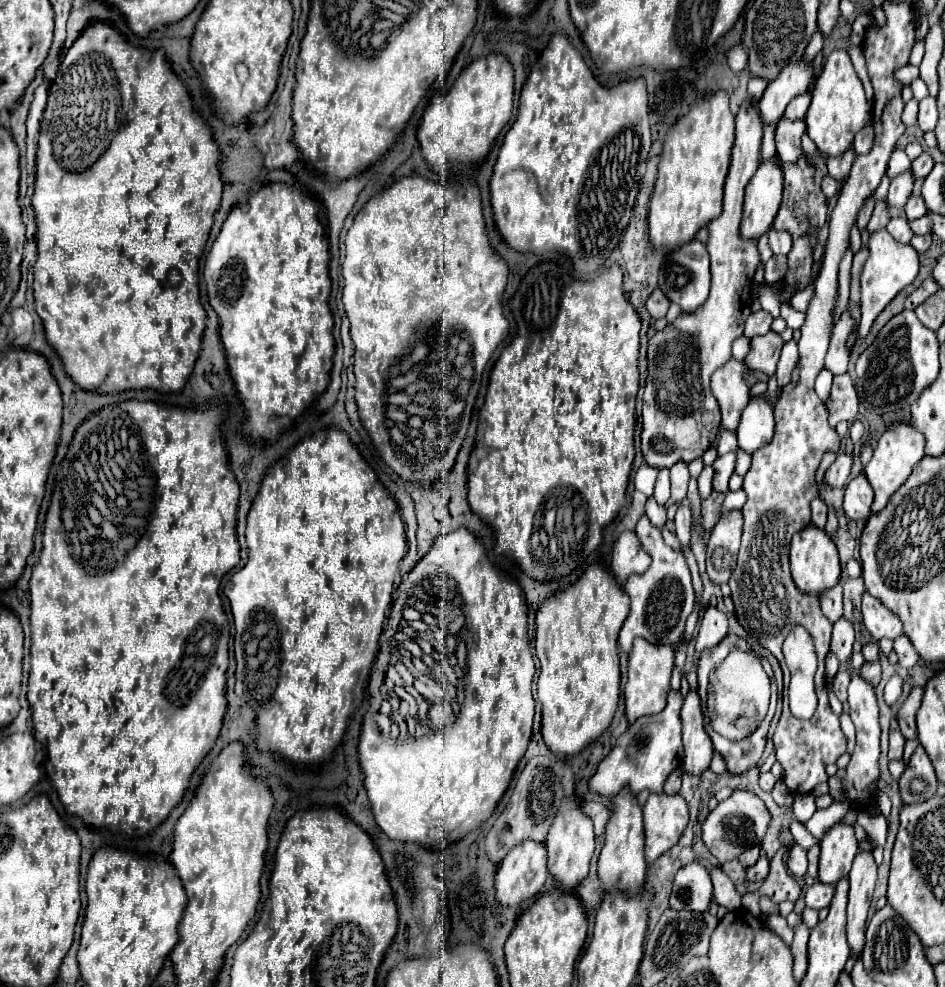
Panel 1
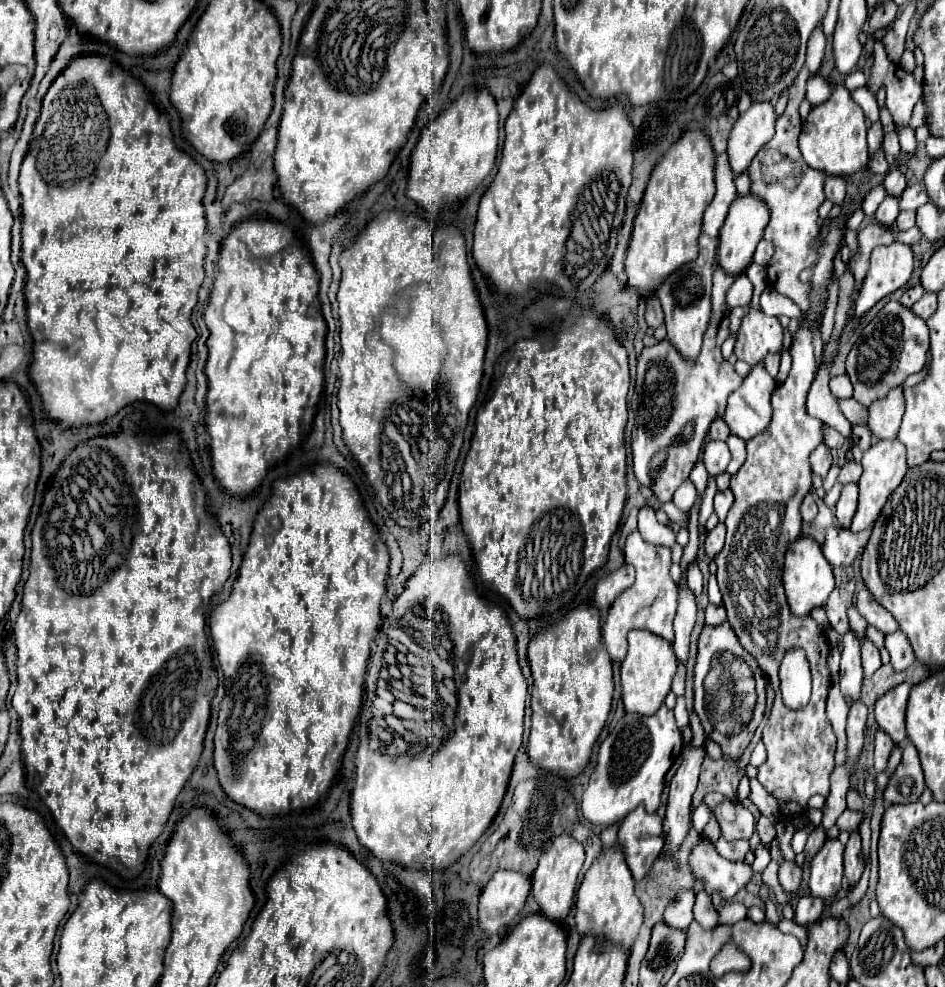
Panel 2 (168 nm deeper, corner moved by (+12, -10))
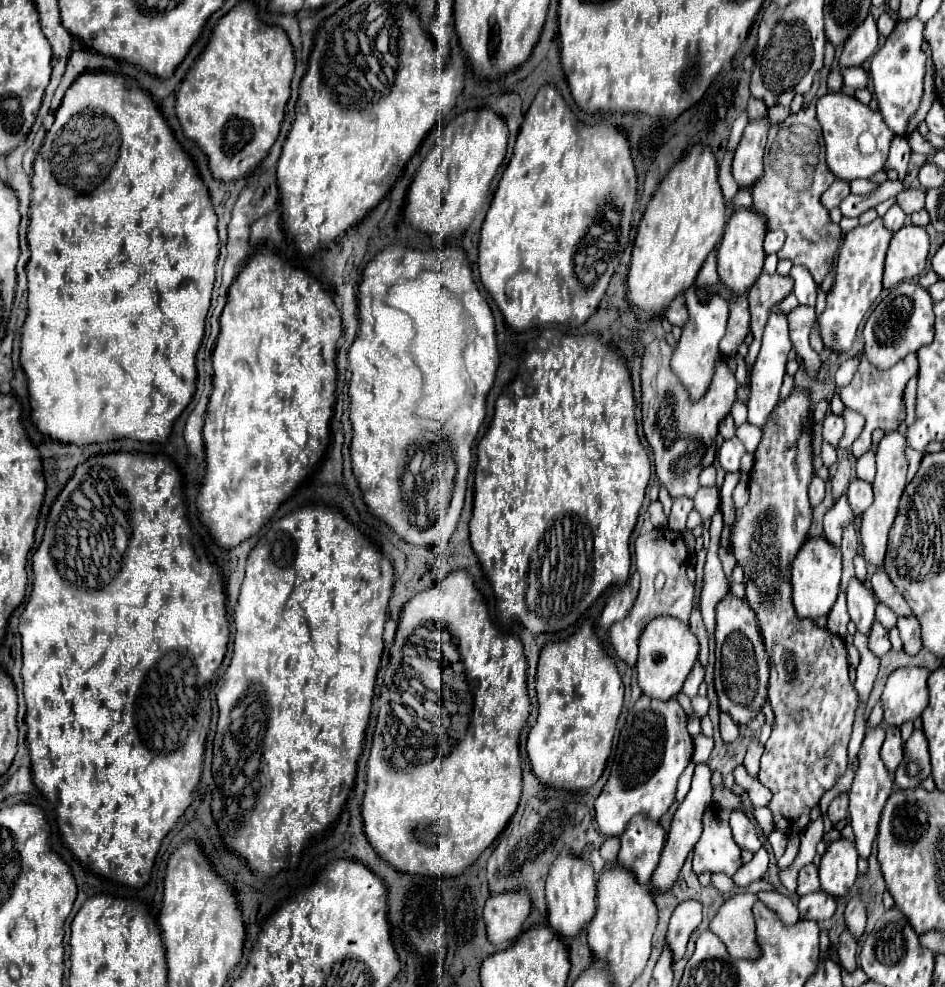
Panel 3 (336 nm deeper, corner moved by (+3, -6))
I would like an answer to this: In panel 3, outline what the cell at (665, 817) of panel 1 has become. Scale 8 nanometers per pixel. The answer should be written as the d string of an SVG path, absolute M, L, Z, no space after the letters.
M637 814L631 818L627 830L619 838L621 850L617 862L629 868L637 882L649 884L665 844L665 830L659 826L659 822L651 822L651 818L645 814Z

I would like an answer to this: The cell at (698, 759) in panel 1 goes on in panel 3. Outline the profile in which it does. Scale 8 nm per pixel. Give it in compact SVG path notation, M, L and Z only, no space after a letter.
M697 764L695 772L693 772L693 780L691 780L691 790L687 792L685 800L679 804L679 808L677 808L677 812L673 816L671 830L667 834L667 842L665 842L659 866L657 866L657 870L655 870L653 878L651 878L653 892L669 890L673 886L673 882L677 880L677 874L679 874L687 854L693 850L693 846L697 844L697 840L701 836L701 818L703 818L703 812L711 804L713 804L713 798L711 798L711 770L709 770L707 764Z

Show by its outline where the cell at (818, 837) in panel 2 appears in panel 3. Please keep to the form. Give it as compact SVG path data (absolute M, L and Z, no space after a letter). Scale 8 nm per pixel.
M847 794L837 796L837 798L835 798L835 800L829 804L827 818L831 820L831 824L837 824L837 822L841 822L843 818L847 818L847 804L849 804Z

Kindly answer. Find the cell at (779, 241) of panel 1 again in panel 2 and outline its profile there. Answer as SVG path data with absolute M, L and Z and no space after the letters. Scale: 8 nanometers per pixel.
M760 240L758 248L756 248L756 254L754 254L754 262L756 264L768 264L772 254L774 254L774 244L768 242L768 240Z

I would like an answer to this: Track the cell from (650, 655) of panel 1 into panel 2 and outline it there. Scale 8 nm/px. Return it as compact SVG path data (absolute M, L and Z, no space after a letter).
M630 630L628 654L620 670L622 698L624 698L626 712L636 712L642 716L654 714L662 706L666 694L670 692L672 678L676 674L676 666L678 666L678 660L676 660L676 654L670 642L664 642L664 638L652 632L646 632L646 630Z

